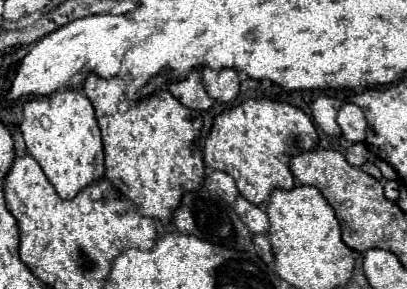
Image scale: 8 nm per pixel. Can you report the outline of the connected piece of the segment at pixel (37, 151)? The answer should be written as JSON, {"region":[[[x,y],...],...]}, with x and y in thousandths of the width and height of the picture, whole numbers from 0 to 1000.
{"region":[[[138,311],[108,339],[74,346],[59,367],[49,457],[64,519],[103,574],[113,616],[147,685],[182,685],[211,637],[256,609],[251,478],[221,346],[192,311]]]}

